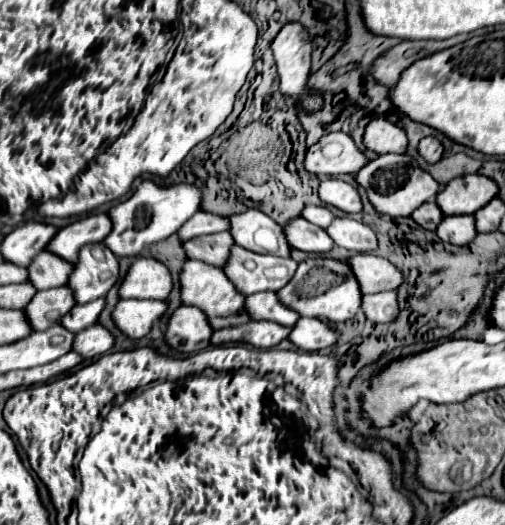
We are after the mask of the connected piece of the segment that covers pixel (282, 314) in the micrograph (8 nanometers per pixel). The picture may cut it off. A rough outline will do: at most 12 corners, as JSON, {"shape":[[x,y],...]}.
{"shape":[[274,292],[246,296],[244,312],[254,322],[292,326],[298,314],[286,310]]}

